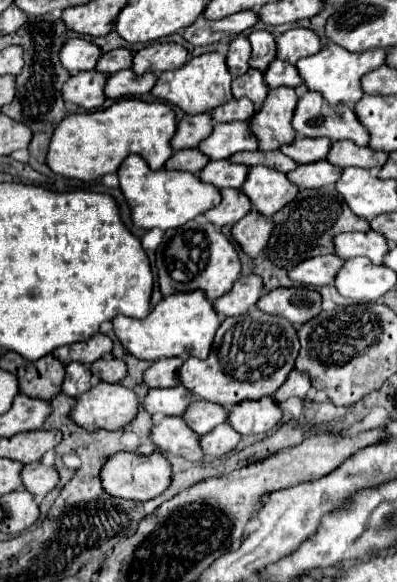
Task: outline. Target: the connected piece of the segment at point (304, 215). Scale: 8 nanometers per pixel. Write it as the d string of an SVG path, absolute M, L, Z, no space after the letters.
M321 187L321 189L311 189L311 191L301 191L297 197L297 209L295 205L287 205L285 209L277 211L273 215L273 235L269 239L269 257L275 265L281 267L293 267L309 257L317 255L329 255L333 253L333 237L345 231L369 231L371 225L365 217L355 215L345 199L337 193L335 187Z

